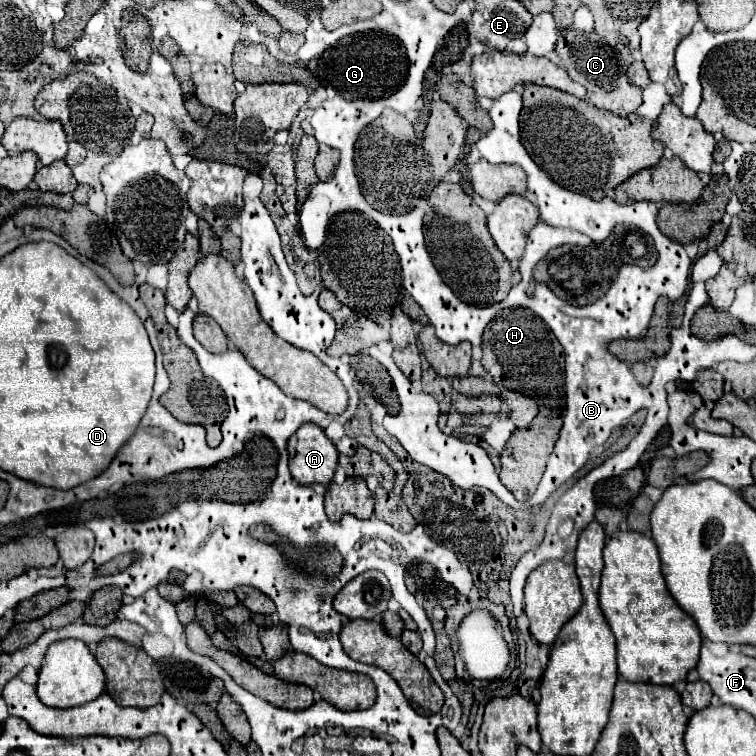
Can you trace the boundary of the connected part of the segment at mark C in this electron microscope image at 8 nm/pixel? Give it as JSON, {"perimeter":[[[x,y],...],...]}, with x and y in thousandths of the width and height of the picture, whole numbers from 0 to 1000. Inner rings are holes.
{"perimeter":[[[767,42],[767,48],[751,45],[749,50],[738,50],[735,69],[741,74],[743,90],[751,93],[751,98],[778,119],[778,132],[786,140],[796,146],[807,146],[820,153],[841,148],[841,143],[849,135],[849,119],[831,108],[828,90],[817,69],[807,58],[802,61],[802,56],[794,56],[794,48],[772,45],[772,42]]]}

